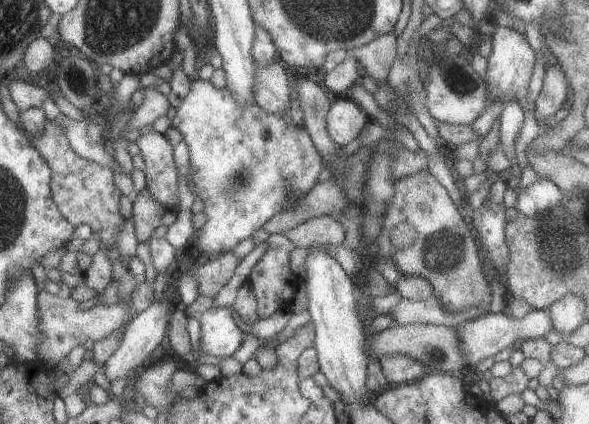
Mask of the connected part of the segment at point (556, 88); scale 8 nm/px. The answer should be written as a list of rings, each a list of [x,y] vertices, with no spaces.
[[[559,64],[545,67],[538,97],[534,100],[534,116],[538,127],[544,127],[553,113],[566,99],[567,81]]]

